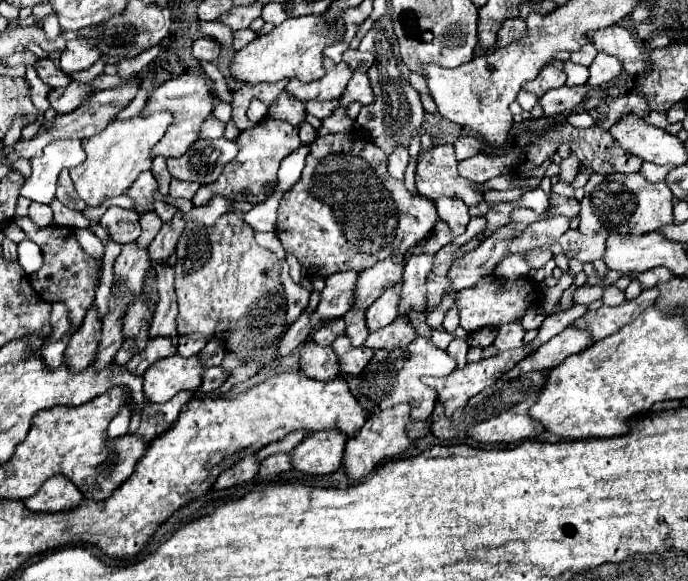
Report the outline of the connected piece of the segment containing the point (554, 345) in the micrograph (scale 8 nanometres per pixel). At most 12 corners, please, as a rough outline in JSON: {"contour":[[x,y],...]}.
{"contour":[[570,325],[504,377],[552,369],[594,343]]}

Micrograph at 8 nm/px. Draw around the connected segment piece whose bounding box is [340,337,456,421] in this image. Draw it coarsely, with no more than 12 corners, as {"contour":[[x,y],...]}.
{"contour":[[428,337],[376,351],[360,375],[340,375],[368,413],[398,403],[432,415],[456,357]]}

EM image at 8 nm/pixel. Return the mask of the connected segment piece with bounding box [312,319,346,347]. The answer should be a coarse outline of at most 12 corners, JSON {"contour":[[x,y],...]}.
{"contour":[[344,319],[324,323],[314,331],[318,345],[332,345],[346,329]]}

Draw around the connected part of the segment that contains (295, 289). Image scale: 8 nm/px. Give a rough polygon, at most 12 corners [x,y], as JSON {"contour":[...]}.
{"contour":[[282,260],[288,329],[304,312],[310,293],[293,282]]}

